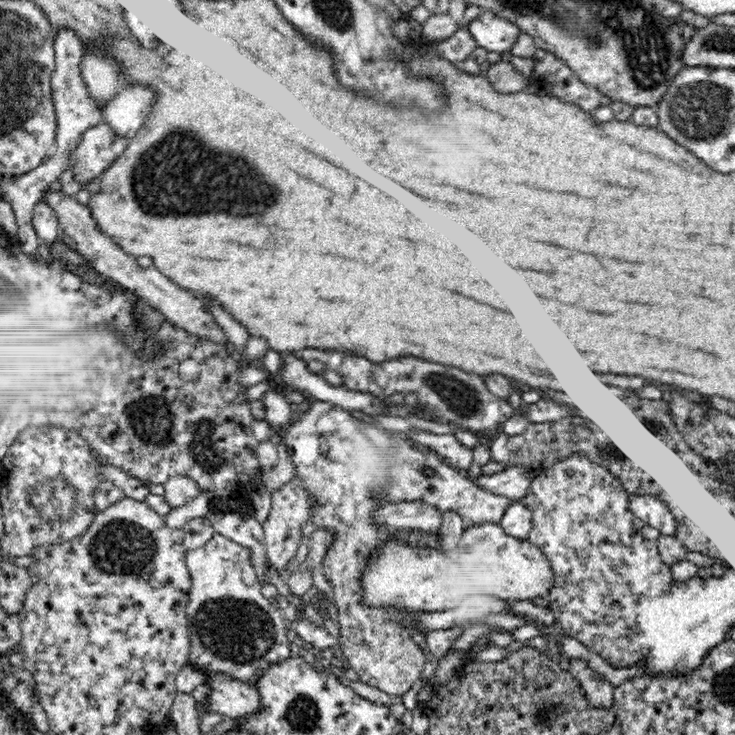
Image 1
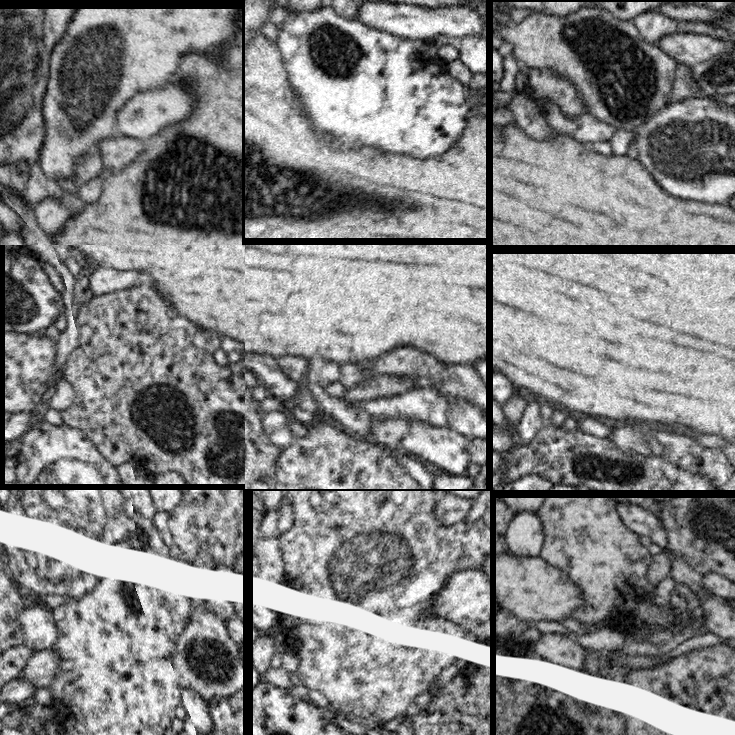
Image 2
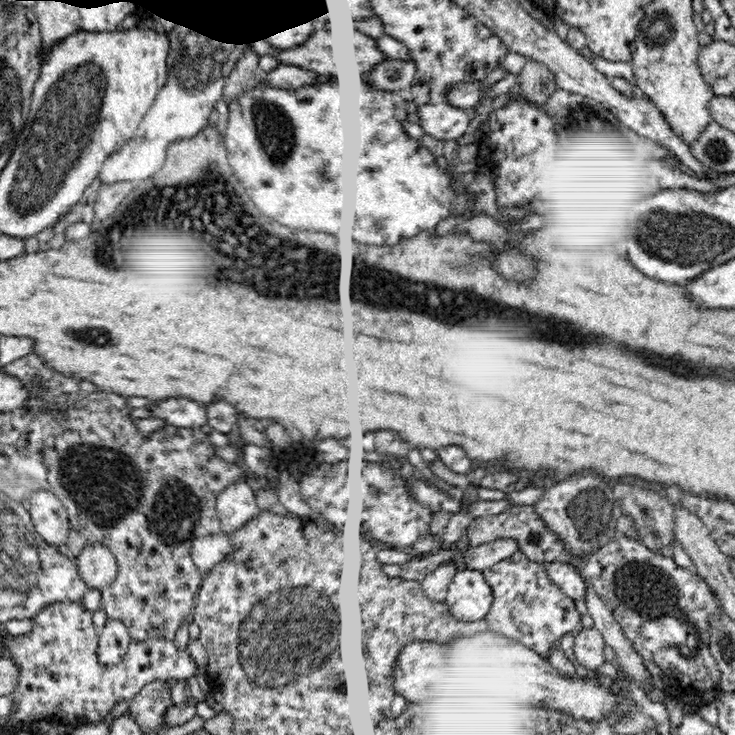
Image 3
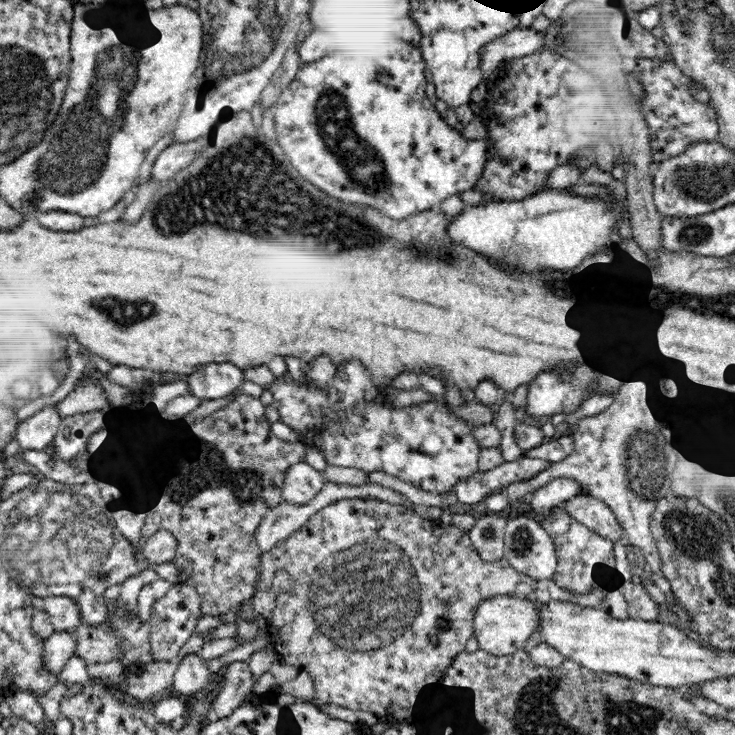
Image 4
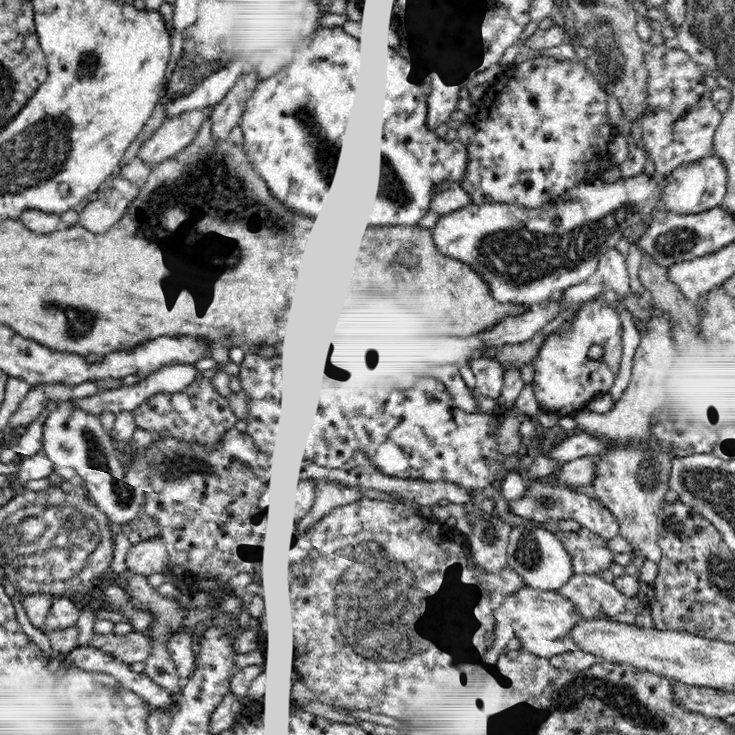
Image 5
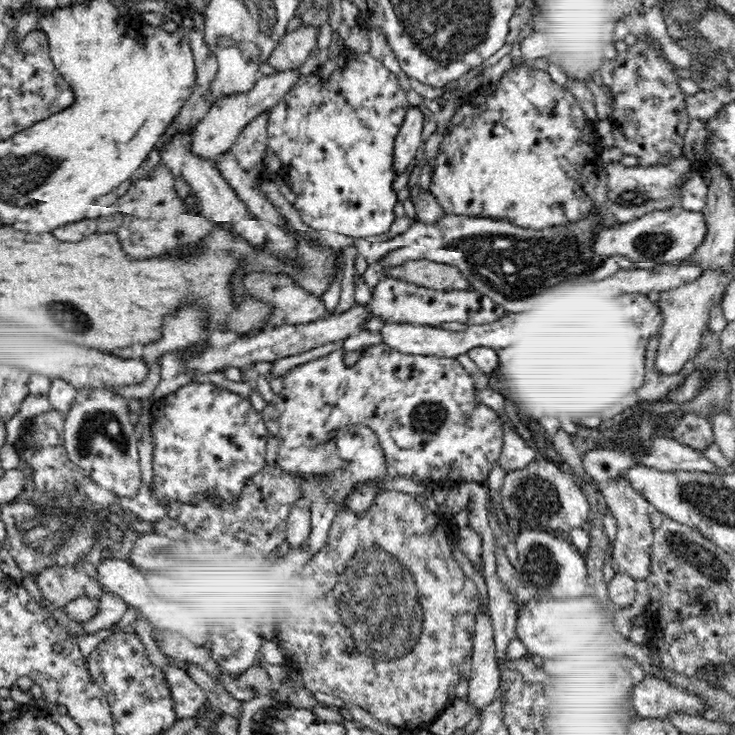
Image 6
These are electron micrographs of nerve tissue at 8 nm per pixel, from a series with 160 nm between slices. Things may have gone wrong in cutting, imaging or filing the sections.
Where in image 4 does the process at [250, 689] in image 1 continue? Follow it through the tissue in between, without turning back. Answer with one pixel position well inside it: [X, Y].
[192, 675]

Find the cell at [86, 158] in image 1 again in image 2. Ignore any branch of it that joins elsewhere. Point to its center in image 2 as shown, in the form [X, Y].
[117, 153]

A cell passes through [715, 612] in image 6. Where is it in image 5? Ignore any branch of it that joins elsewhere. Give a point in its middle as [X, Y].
[701, 588]

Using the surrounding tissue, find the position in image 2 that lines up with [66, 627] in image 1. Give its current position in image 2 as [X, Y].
[77, 670]

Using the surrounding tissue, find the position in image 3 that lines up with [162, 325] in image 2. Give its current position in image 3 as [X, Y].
[87, 380]

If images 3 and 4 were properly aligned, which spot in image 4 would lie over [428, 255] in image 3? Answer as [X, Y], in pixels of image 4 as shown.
[455, 215]

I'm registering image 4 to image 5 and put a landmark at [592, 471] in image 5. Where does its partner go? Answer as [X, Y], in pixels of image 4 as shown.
[590, 472]

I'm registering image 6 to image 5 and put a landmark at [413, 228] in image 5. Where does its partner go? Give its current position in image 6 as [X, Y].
[392, 233]

